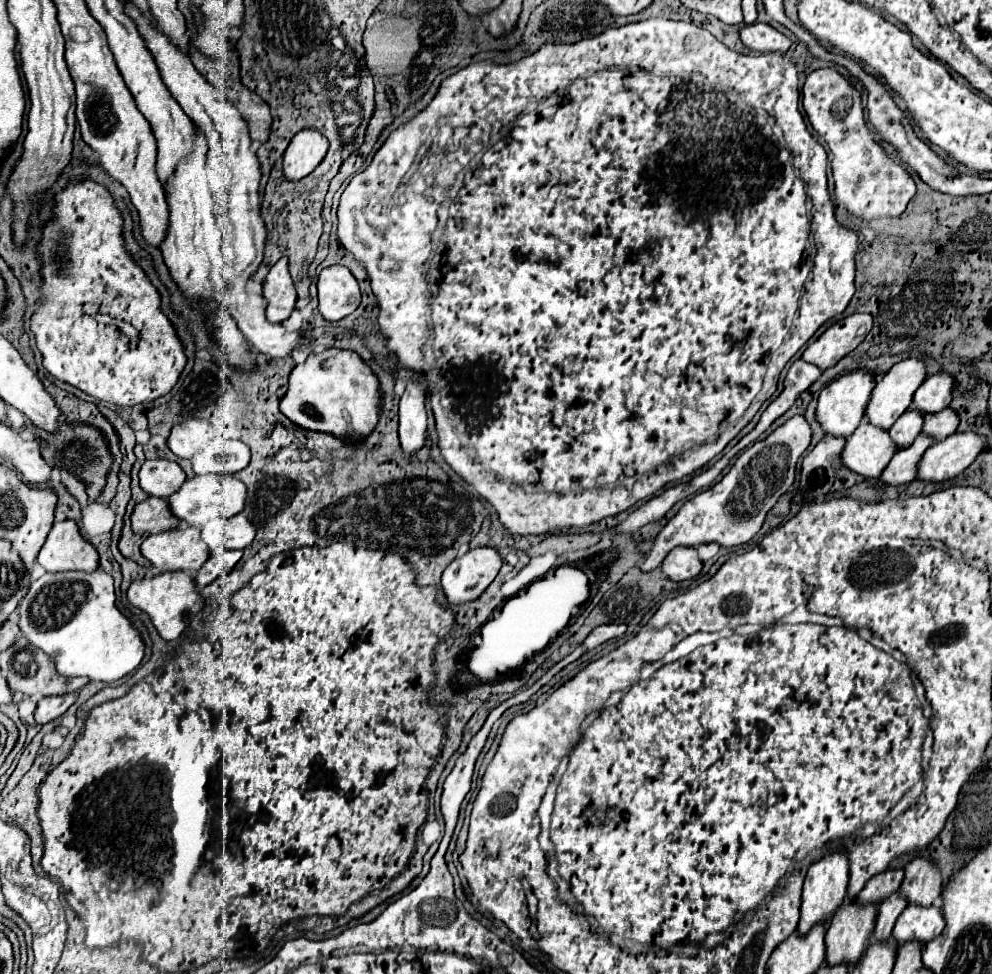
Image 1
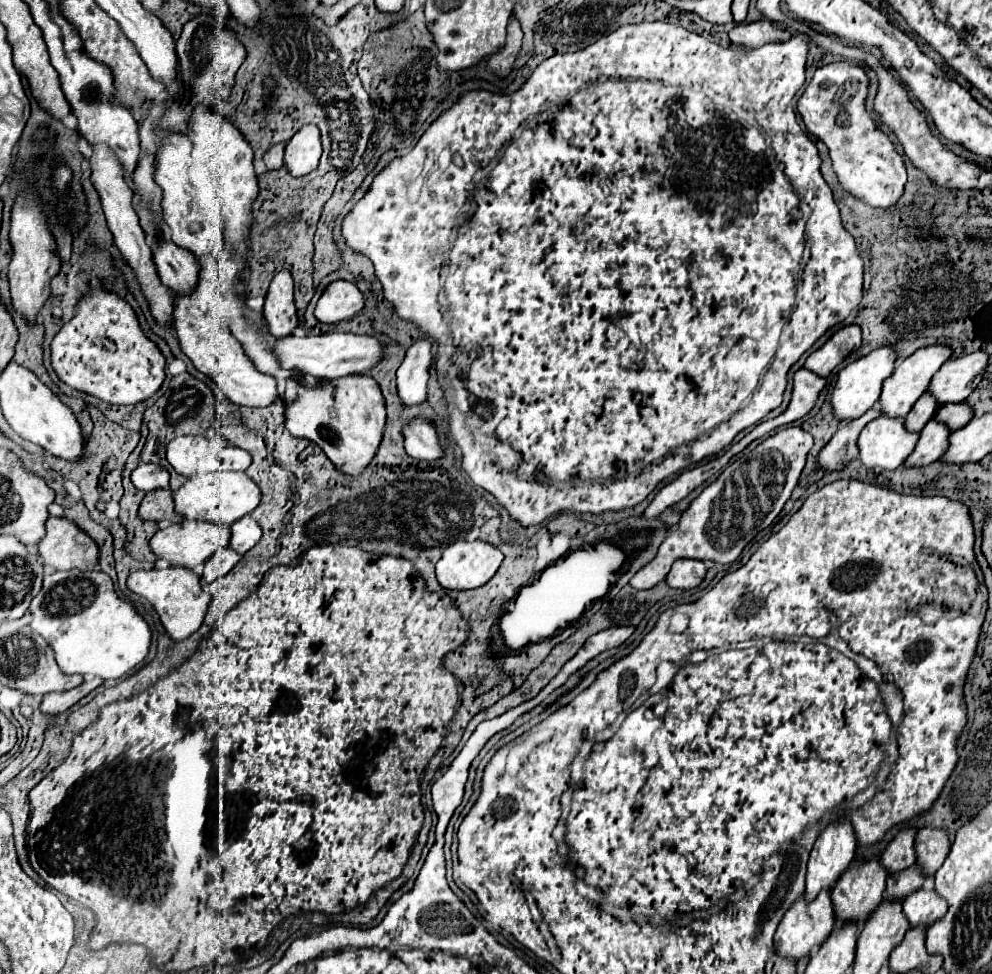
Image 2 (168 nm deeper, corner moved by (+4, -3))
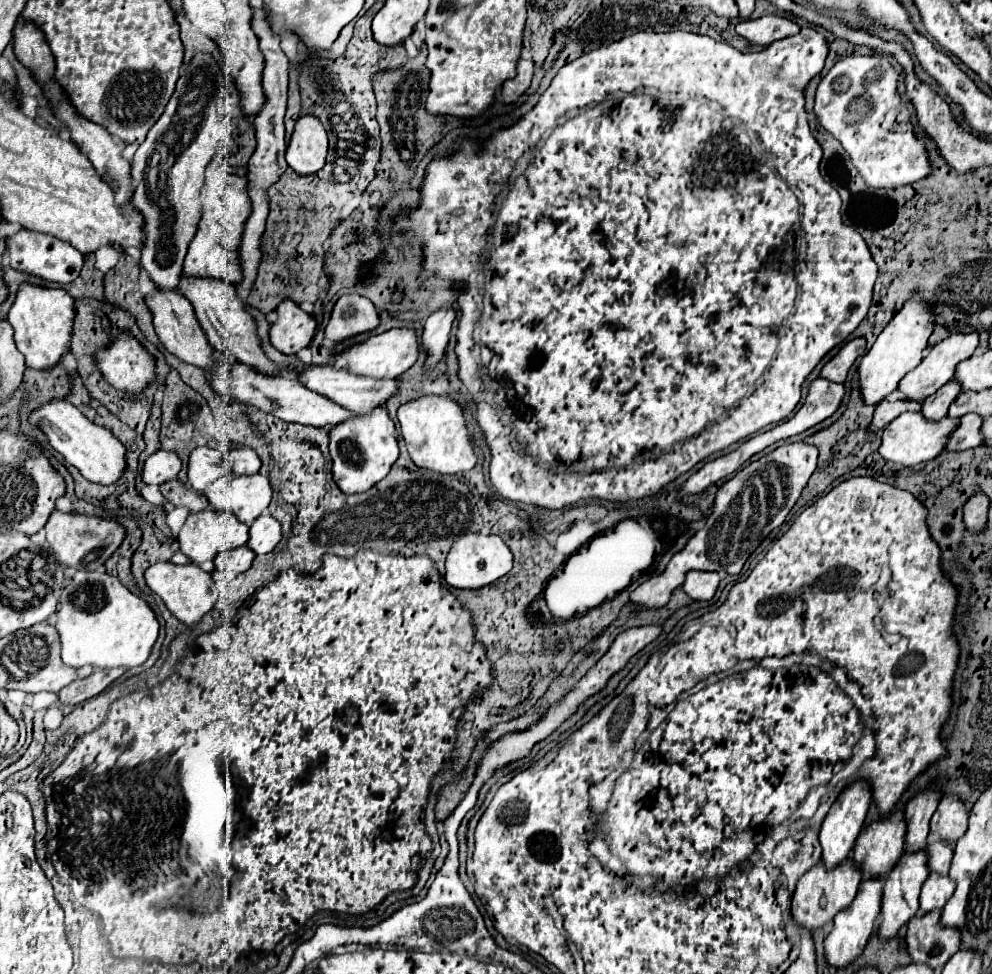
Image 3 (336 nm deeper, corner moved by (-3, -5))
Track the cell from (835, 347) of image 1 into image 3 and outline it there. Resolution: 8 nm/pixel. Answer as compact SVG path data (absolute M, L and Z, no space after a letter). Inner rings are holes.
M856 337L852 341L848 341L820 371L820 377L836 381L836 383L844 383L848 369L852 367L852 363L864 355L866 351L866 339L864 337Z

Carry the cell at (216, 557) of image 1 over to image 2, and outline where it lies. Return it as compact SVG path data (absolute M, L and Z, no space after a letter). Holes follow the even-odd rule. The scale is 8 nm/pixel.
M221 547L211 559L205 561L205 571L201 575L203 583L213 583L213 581L221 579L239 563L239 559L241 559L241 555L237 551L233 551L231 547Z

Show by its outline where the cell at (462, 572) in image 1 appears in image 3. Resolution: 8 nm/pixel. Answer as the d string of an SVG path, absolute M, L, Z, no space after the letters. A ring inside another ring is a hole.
M466 533L462 535L446 557L446 583L456 589L480 589L504 577L512 569L512 553L508 545L498 535L478 535Z

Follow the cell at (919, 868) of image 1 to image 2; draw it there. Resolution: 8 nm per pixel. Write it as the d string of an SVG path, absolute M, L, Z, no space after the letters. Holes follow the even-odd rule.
M923 827L917 831L915 849L917 863L927 875L933 875L945 861L951 847L951 837L945 827Z

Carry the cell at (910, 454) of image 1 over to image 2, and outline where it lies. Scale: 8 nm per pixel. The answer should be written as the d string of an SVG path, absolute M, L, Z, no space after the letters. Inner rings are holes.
M931 419L921 431L917 451L909 455L909 459L905 461L905 467L923 467L937 461L949 447L949 435L951 435L951 429L945 423Z

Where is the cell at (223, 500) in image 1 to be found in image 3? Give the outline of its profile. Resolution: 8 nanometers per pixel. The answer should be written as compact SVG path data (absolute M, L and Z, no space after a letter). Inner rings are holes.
M256 473L248 477L220 477L204 489L214 511L232 511L240 521L250 525L272 501L268 477Z

